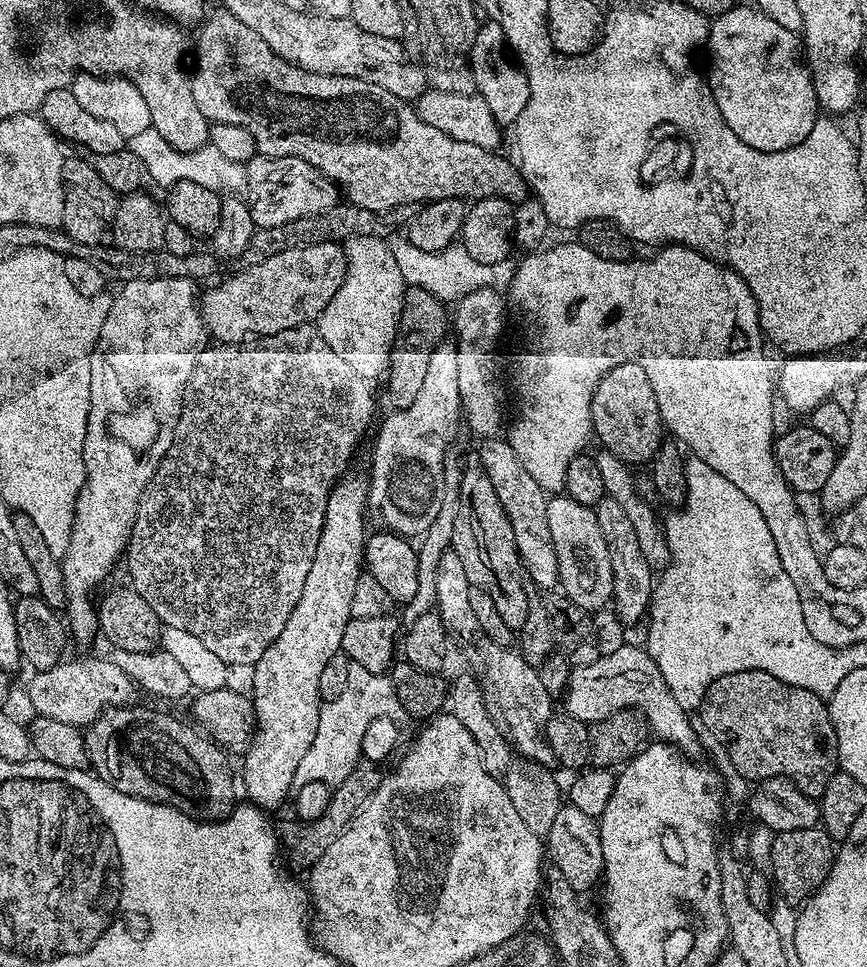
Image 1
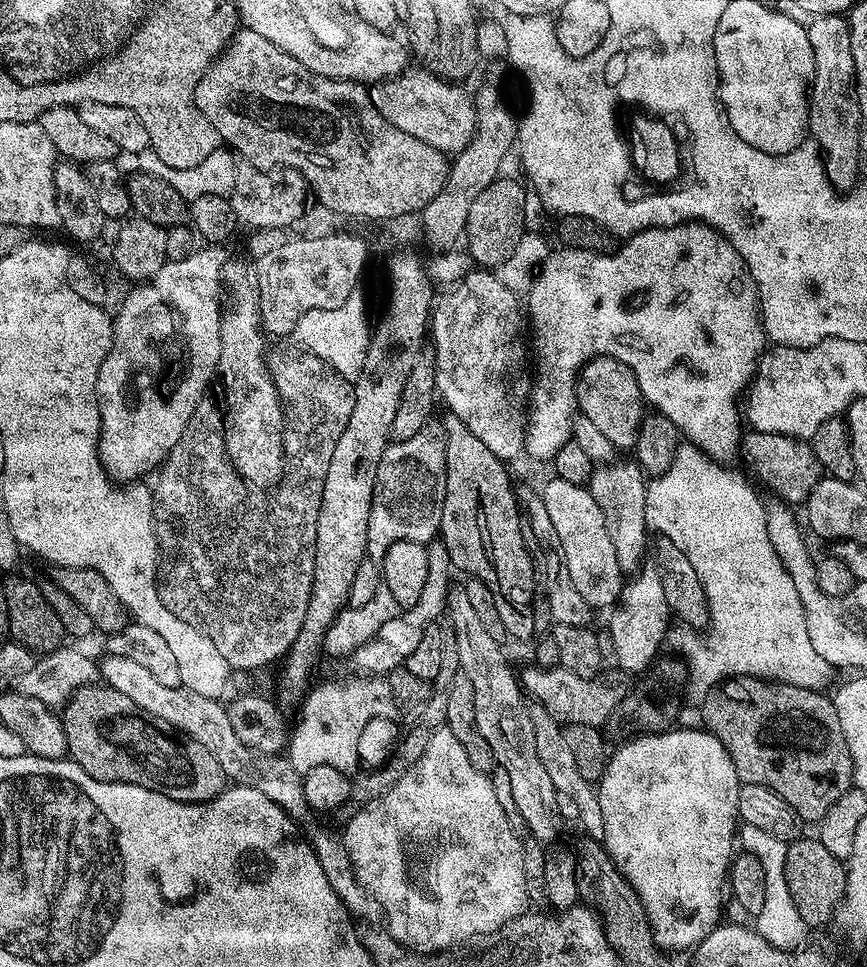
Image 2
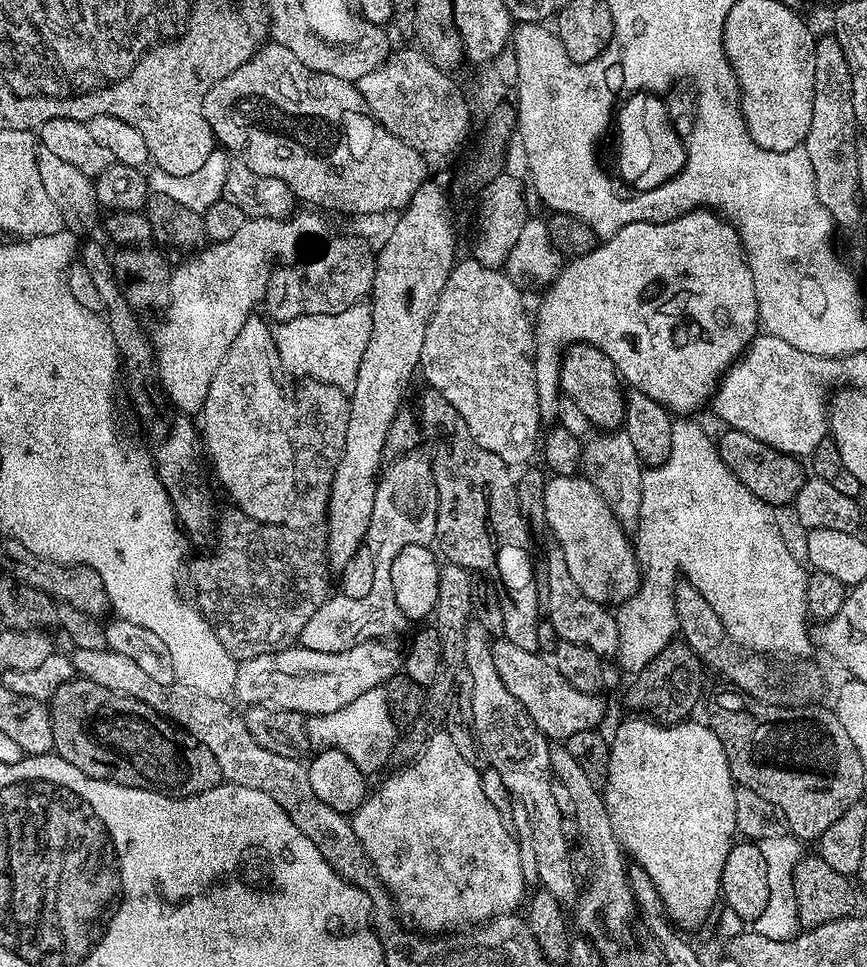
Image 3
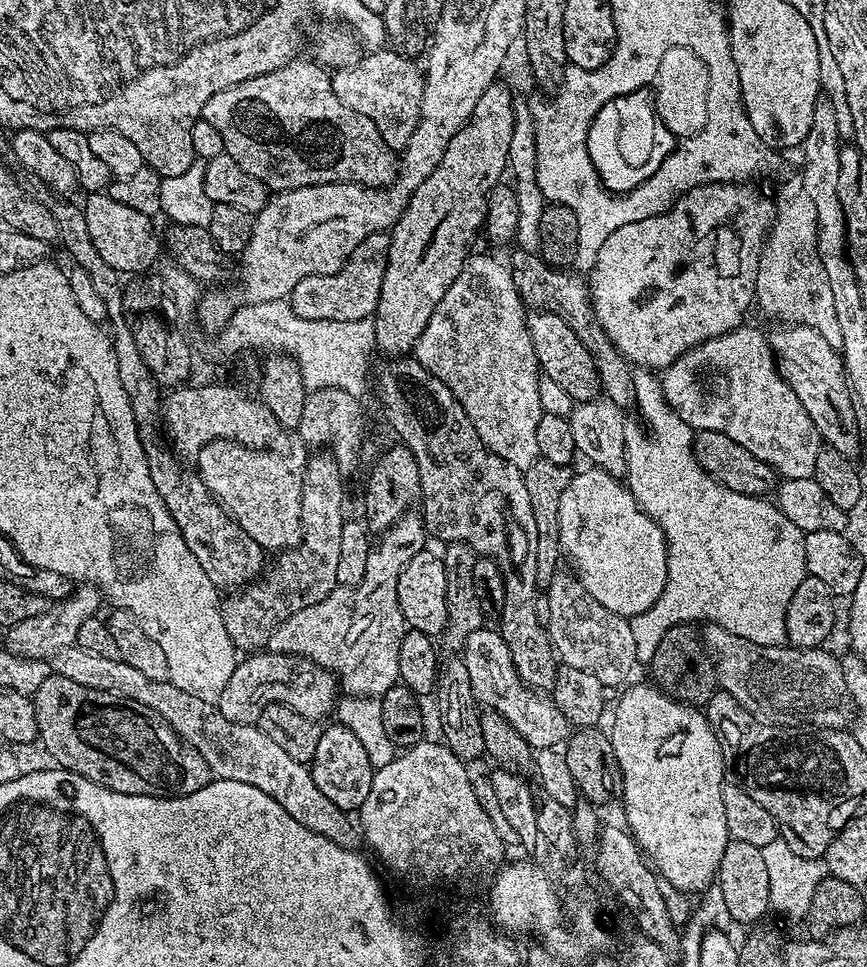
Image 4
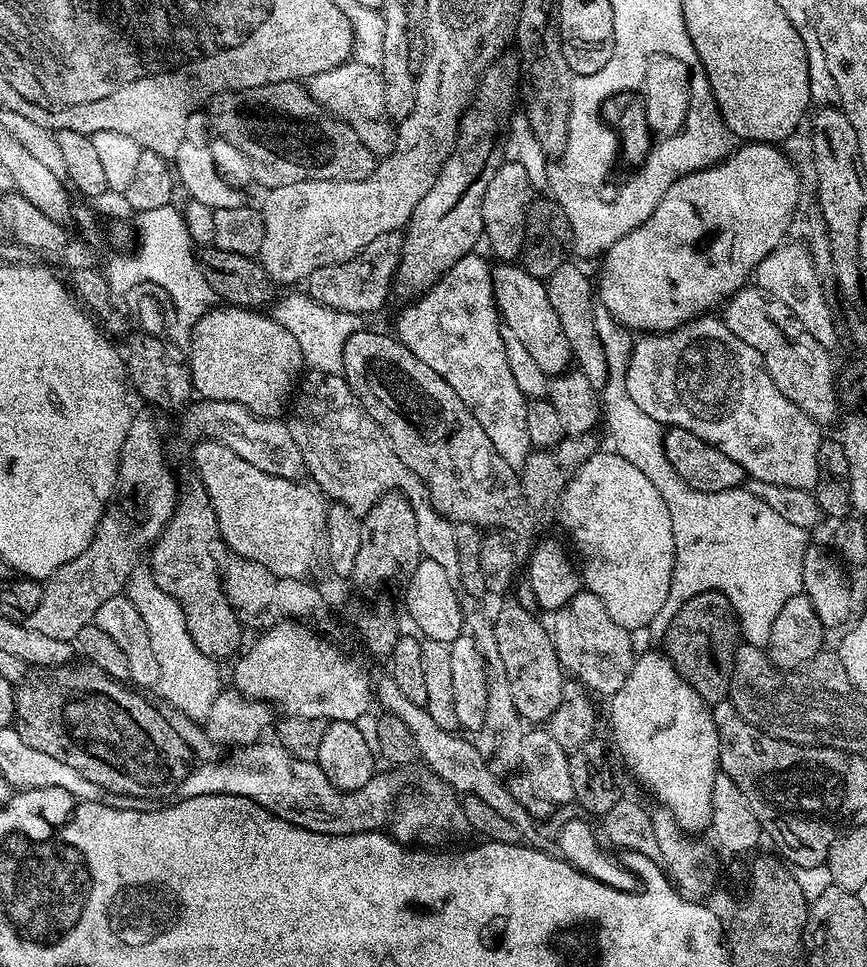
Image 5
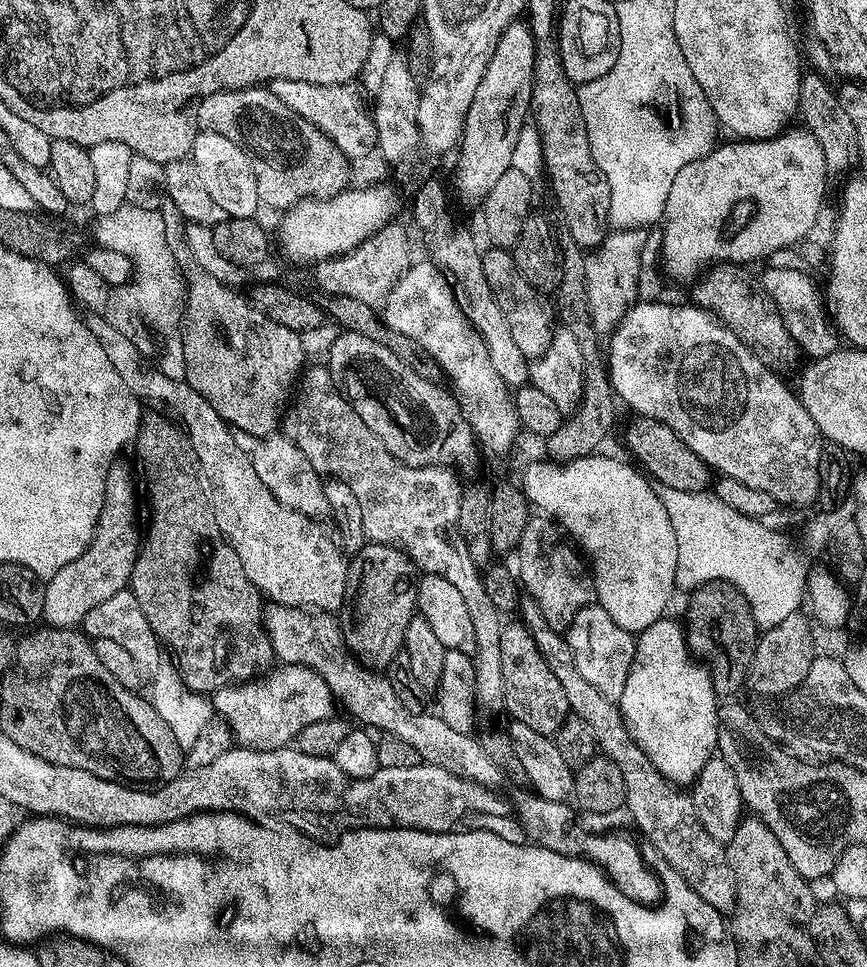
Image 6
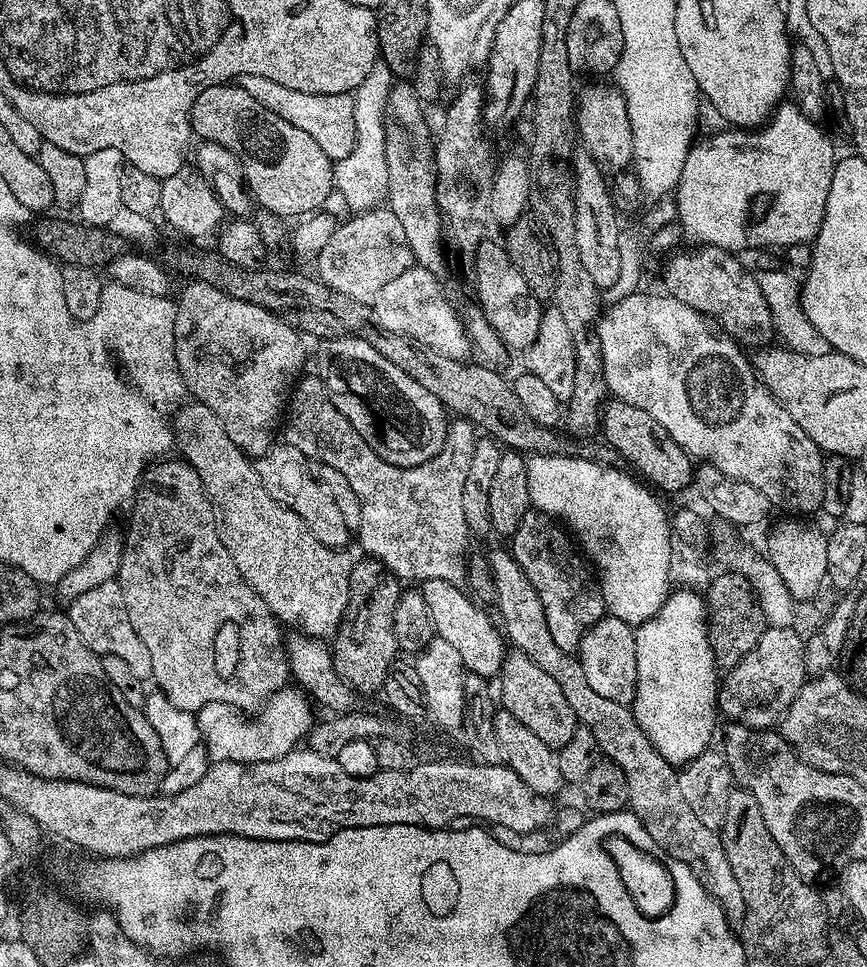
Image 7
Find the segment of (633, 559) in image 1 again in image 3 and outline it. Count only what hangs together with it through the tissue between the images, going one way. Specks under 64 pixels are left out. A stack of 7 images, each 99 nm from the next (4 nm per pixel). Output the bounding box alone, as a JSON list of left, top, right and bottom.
[583,430,642,530]

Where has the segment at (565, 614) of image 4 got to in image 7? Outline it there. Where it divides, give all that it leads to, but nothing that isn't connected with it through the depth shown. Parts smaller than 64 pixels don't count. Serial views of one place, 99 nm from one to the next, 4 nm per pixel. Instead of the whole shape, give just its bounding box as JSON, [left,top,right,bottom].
[578,614,638,705]

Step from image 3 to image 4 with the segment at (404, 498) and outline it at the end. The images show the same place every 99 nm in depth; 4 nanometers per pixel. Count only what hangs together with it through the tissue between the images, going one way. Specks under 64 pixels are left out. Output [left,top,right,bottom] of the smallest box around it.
[267,510,426,685]

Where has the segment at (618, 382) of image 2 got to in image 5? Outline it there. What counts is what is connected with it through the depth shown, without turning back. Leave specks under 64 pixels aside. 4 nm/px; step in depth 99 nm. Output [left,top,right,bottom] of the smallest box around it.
[492,262,573,378]

